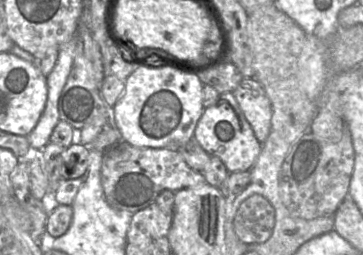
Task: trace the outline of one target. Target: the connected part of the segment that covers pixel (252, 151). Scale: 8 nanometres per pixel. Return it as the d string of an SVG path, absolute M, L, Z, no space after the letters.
M228 92L220 94L214 105L204 109L193 138L210 156L219 157L229 173L251 170L262 148L233 93Z

